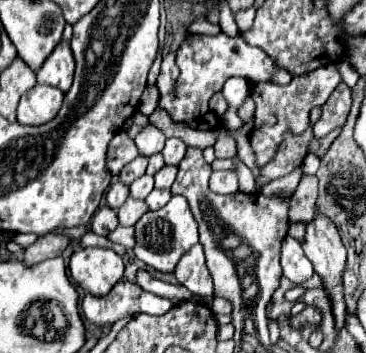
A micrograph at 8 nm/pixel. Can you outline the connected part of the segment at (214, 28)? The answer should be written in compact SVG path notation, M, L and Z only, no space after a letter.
M205 17L195 19L195 21L187 27L187 37L189 37L189 35L217 35L217 33L221 33L221 27L219 27L219 25L211 25Z

